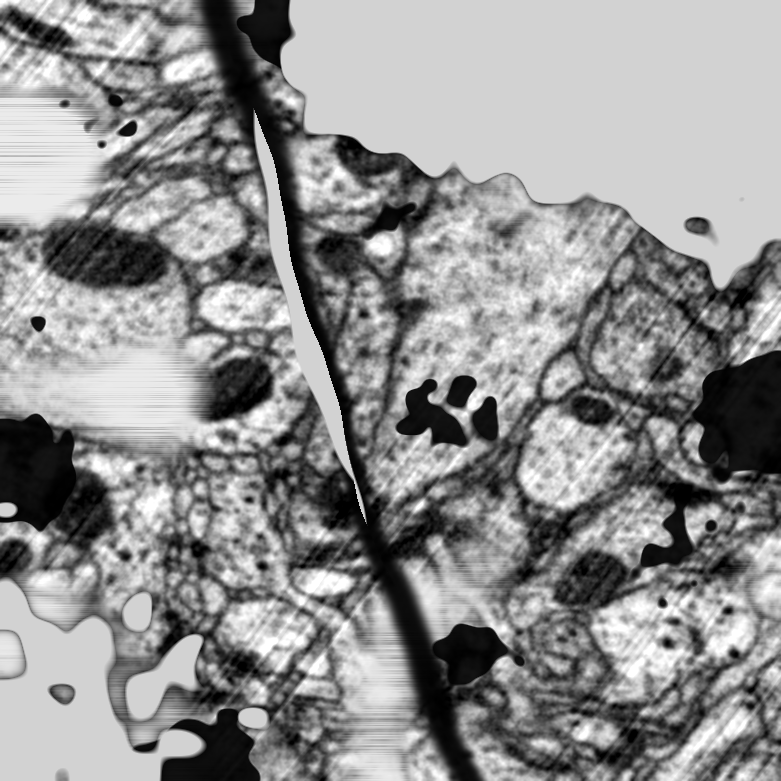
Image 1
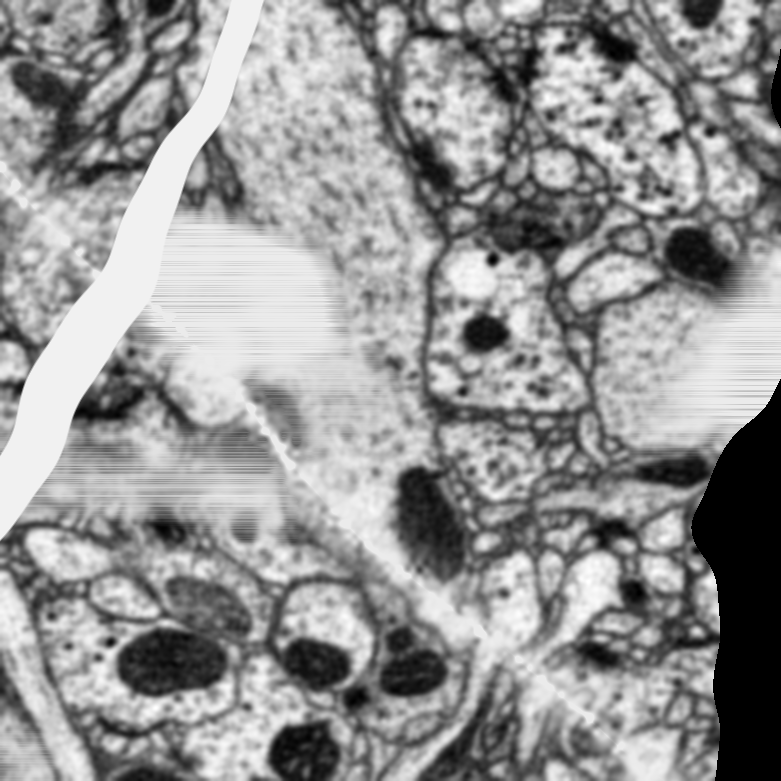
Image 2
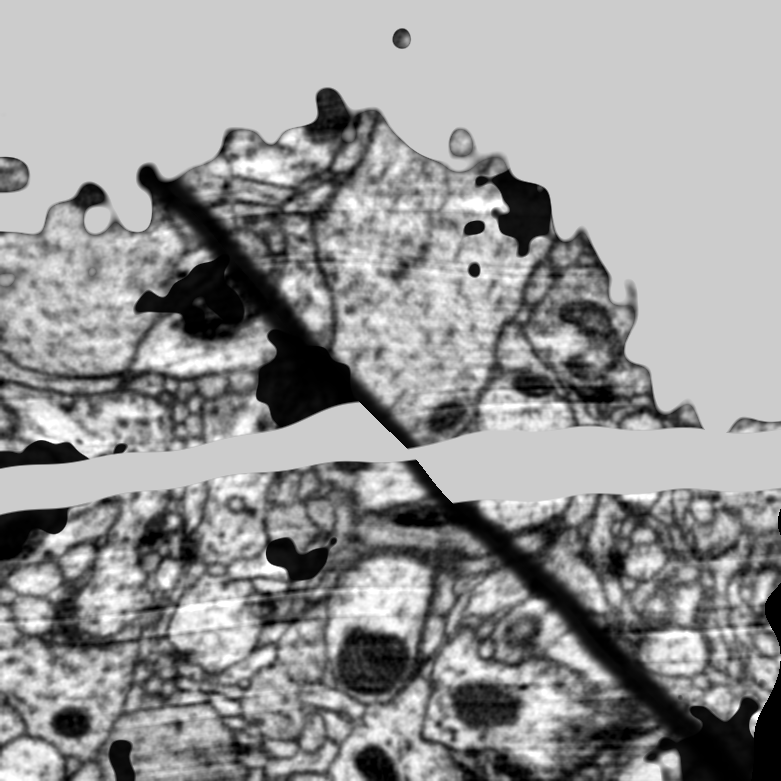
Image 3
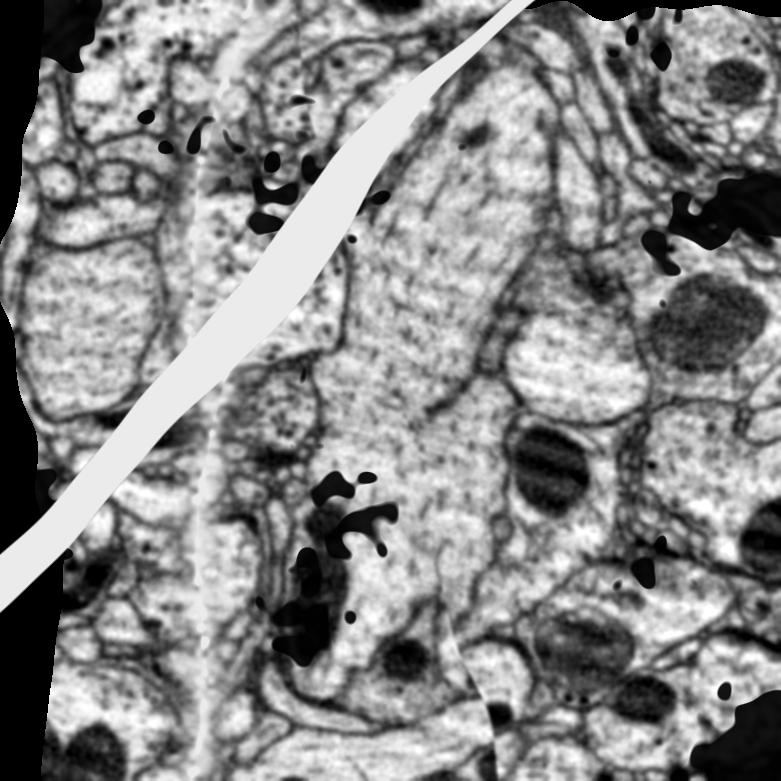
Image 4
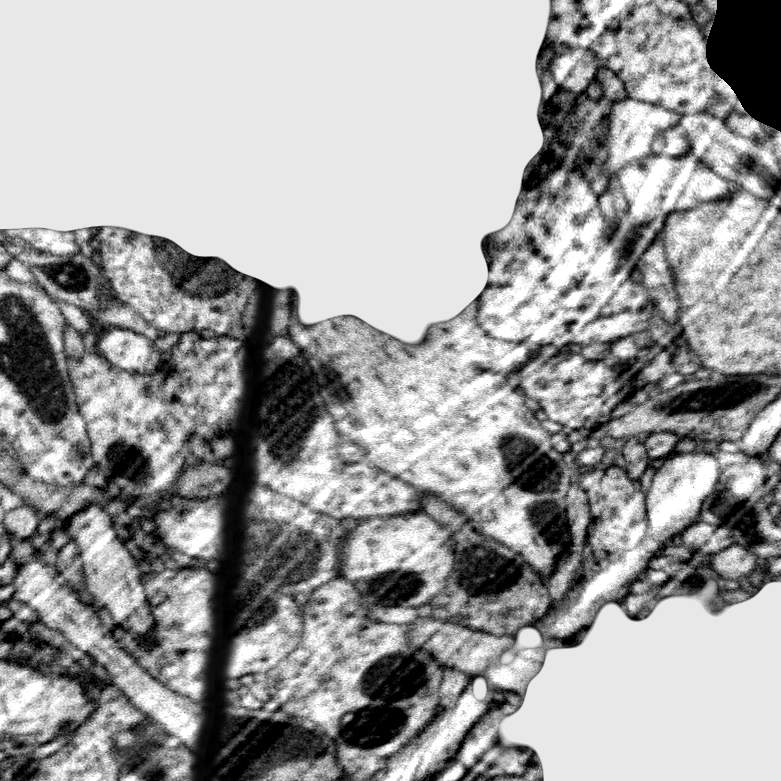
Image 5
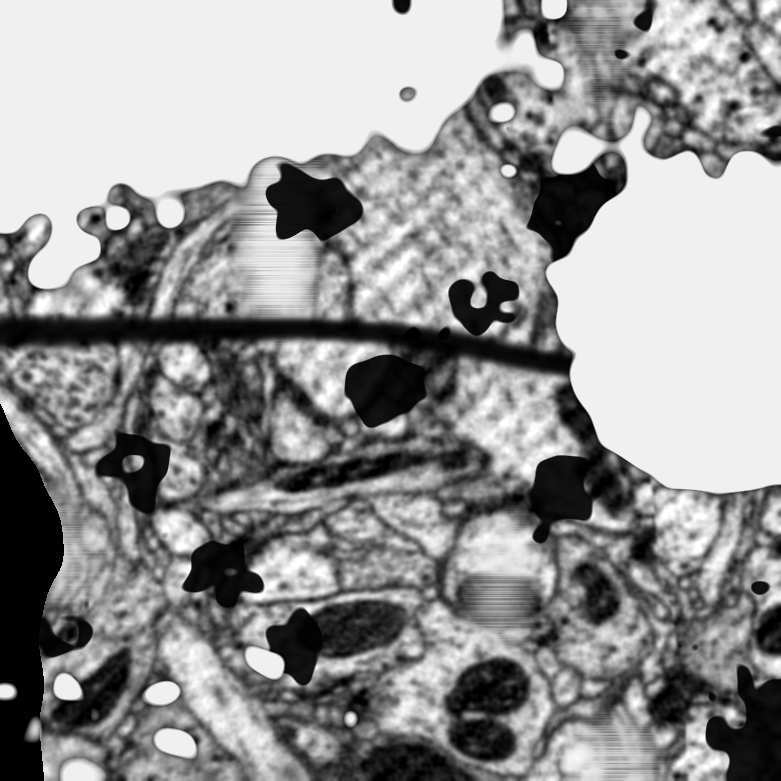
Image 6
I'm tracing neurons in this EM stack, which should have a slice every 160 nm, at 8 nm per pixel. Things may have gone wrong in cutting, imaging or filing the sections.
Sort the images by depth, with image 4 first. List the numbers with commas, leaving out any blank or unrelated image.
4, 5, 2, 6, 3, 1

